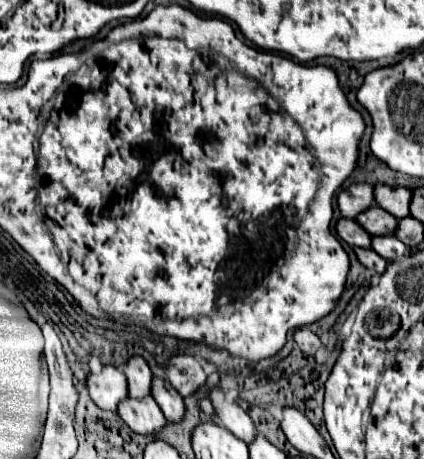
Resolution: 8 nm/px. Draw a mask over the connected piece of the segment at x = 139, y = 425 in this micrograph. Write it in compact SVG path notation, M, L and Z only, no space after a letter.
M127 399L123 407L119 407L119 417L129 425L131 431L139 435L153 435L159 433L165 425L167 419L155 399L147 399L147 403L137 403L135 399Z

